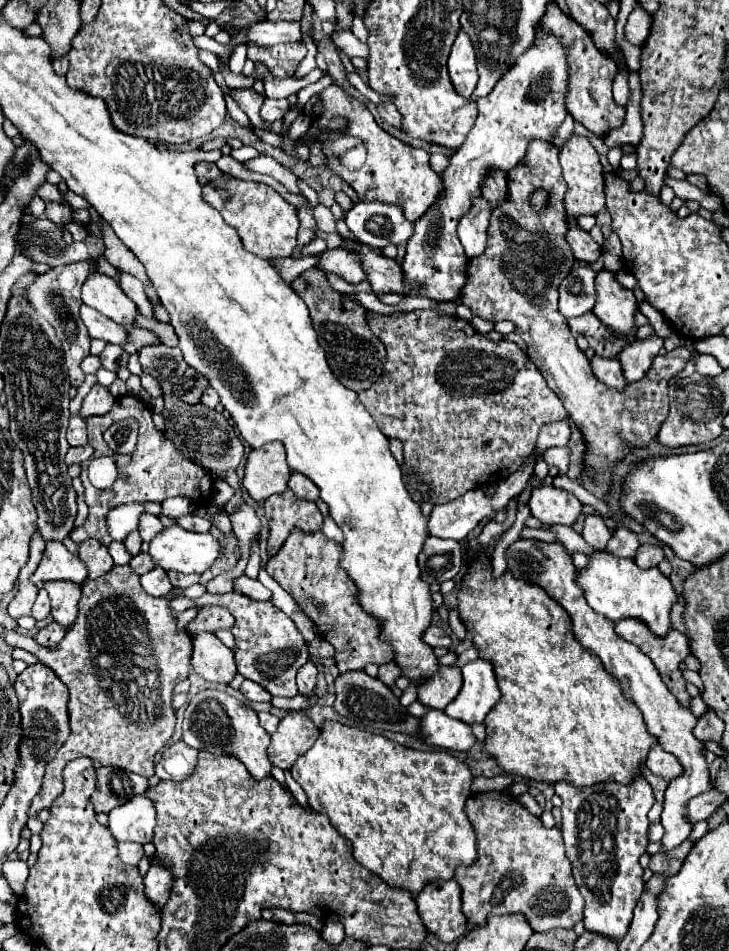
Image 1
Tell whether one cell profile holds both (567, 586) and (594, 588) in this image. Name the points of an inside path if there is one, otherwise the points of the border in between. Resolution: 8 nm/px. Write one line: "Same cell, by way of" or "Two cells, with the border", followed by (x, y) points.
Two cells, with the border (577, 571), (576, 580), (581, 586), (582, 592), (584, 592), (589, 607), (595, 613), (606, 617), (609, 621), (615, 622)

